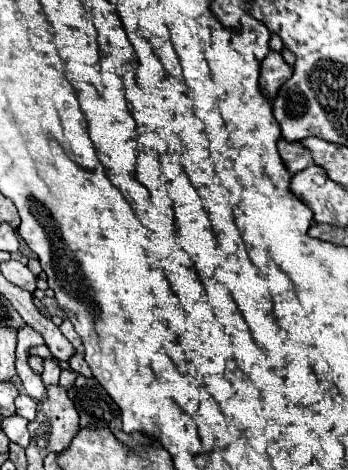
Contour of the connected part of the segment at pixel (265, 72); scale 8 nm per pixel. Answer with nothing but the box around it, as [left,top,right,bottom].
[261,50,293,98]

